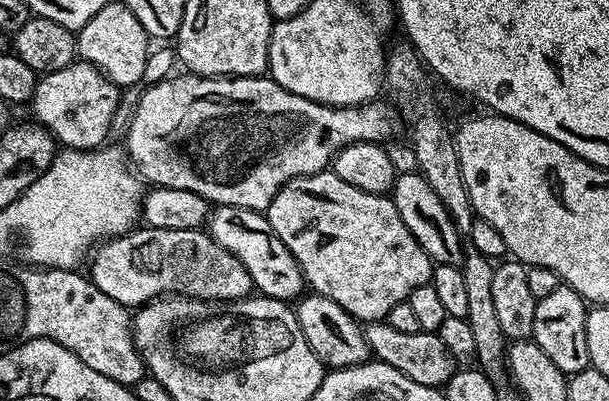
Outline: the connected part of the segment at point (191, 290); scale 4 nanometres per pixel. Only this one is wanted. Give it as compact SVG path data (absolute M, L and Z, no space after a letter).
M136 227L122 237L102 242L94 250L90 265L91 282L101 287L109 299L117 299L117 303L128 307L146 305L148 301L164 295L186 295L211 303L240 301L253 289L245 263L241 263L237 255L225 251L225 247L221 247L221 243L214 241L210 232L203 229L165 231Z

